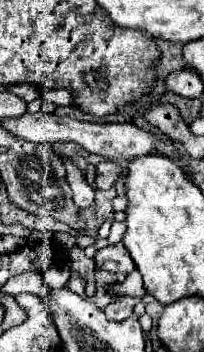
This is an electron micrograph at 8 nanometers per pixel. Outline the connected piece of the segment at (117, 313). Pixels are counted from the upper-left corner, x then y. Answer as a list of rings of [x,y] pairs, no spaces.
[[[117,296],[117,302],[107,306],[105,316],[113,322],[123,322],[125,318],[129,318],[129,314],[133,314],[133,306],[137,302],[139,298],[133,298],[133,296]]]

